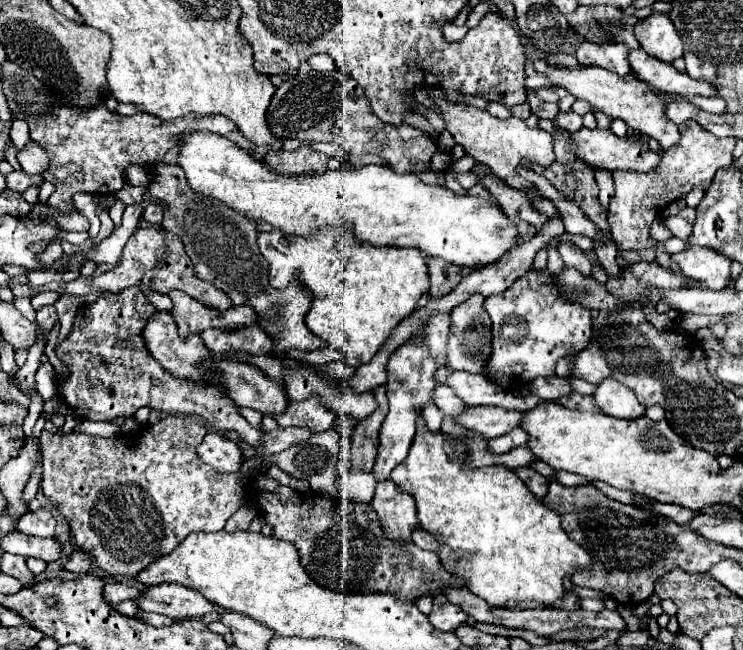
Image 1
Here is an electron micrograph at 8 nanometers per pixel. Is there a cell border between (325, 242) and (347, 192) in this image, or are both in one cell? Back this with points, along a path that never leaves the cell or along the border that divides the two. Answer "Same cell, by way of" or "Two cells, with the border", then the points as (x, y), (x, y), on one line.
Two cells, with the border (287, 233), (310, 238), (316, 235), (320, 229), (351, 224), (355, 238), (361, 242), (368, 243)

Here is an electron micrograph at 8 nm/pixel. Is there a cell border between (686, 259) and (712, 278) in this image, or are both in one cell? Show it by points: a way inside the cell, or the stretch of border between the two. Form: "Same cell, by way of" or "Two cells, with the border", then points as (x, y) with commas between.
Same cell, by way of (697, 270)

